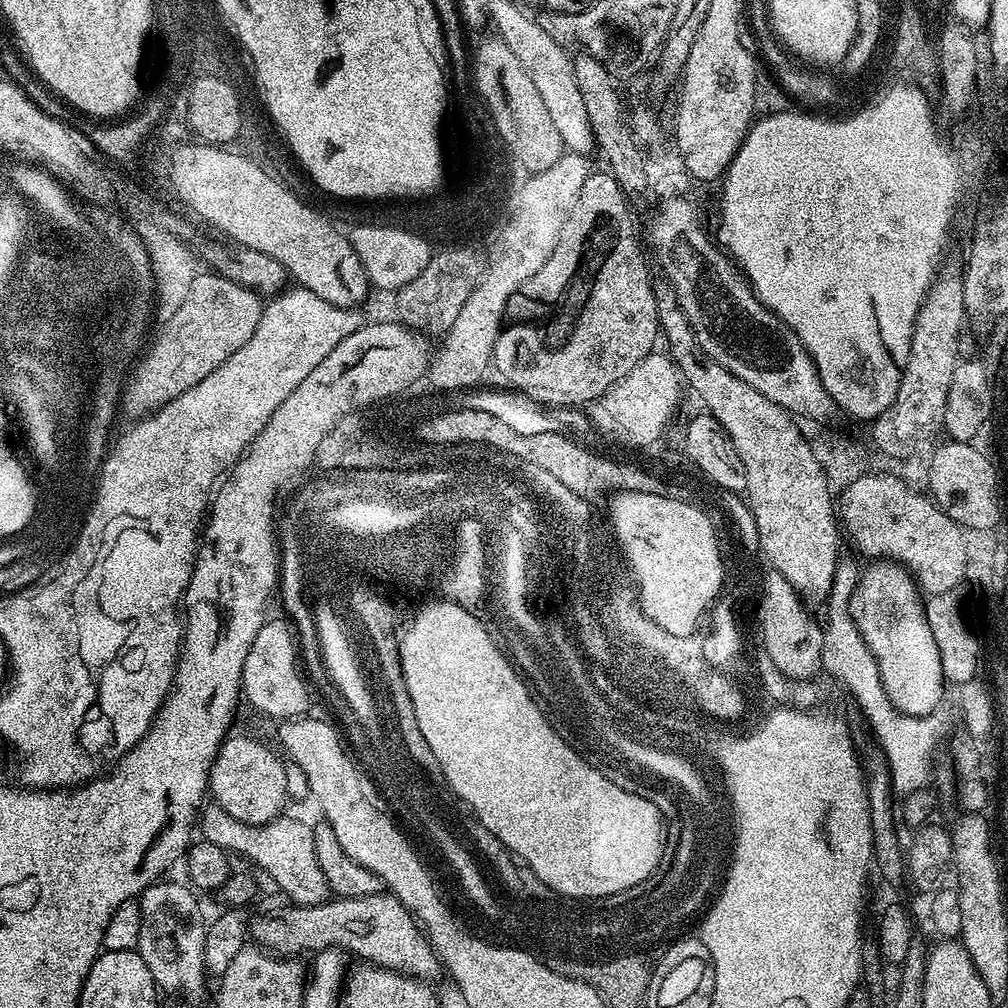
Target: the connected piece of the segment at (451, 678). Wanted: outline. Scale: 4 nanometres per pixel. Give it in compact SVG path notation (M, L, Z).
M443 598L433 601L433 604L422 605L417 610L416 617L411 617L407 625L402 637L406 642L406 660L401 662L401 669L403 671L408 667L408 676L404 681L406 690L410 690L410 702L414 702L414 714L418 714L418 727L422 730L422 738L430 742L430 750L434 750L434 758L440 763L449 786L458 790L461 799L468 804L482 826L496 836L505 849L508 847L510 851L517 852L522 858L520 860L532 869L542 883L556 884L556 888L563 892L608 892L610 895L623 892L628 887L638 886L651 875L664 854L666 825L658 809L644 796L628 792L606 779L552 729L551 721L534 699L528 684L516 671L511 659L504 652L500 653L499 646L492 641L493 633L484 624L480 625L475 611Z

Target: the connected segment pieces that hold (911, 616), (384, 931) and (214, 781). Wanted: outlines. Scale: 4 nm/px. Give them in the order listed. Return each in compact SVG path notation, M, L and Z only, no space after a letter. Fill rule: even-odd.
M899 563L876 564L861 571L848 609L878 662L878 674L892 705L908 716L928 716L941 707L946 681L934 630L926 622L925 597L911 572Z
M381 890L372 896L329 898L323 904L309 904L307 906L287 906L277 912L264 912L253 919L250 924L250 940L255 947L263 948L265 952L281 958L300 958L303 952L315 954L339 946L345 953L353 952L361 956L361 961L379 968L389 968L392 972L400 972L404 976L414 976L425 982L435 981L435 976L442 972L441 962L432 943L424 934L417 919L403 900Z
M232 734L220 745L220 752L212 763L210 796L224 807L225 817L259 826L272 823L285 811L286 805L280 800L280 794L282 778L286 778L286 764L277 756L252 736ZM252 756L260 756L260 772L252 768Z

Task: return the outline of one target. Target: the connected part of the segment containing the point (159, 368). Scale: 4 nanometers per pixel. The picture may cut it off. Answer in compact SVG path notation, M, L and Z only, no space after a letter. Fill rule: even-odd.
M211 270L187 281L184 300L176 319L168 326L169 331L163 332L160 341L150 347L146 360L135 361L132 377L129 375L123 385L123 395L128 400L152 400L159 408L198 386L202 378L226 363L232 352L242 350L250 342L264 316L264 304L257 293Z

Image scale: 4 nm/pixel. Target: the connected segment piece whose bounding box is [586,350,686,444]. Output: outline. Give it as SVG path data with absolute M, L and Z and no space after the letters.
M653 350L626 378L614 382L610 390L606 390L591 404L587 405L586 413L592 421L593 429L600 433L609 433L619 440L632 441L632 444L644 444L652 440L660 432L661 424L668 419L668 414L675 406L674 402L682 402L682 392L686 381L680 368L672 361L664 350Z

